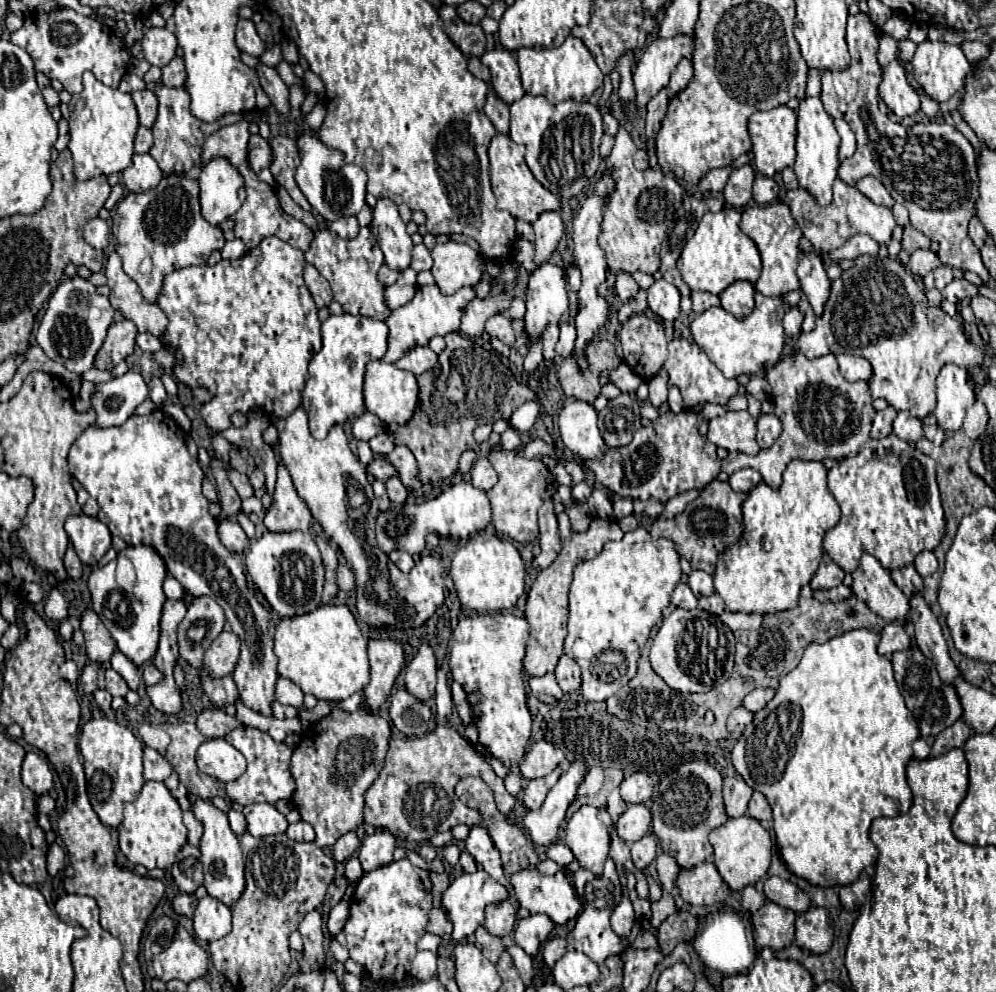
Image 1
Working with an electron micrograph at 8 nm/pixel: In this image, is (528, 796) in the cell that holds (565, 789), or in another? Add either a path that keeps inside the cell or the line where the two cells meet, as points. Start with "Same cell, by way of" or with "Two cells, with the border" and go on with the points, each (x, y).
Two cells, with the border (526, 811), (537, 810), (541, 807), (543, 801), (547, 798), (547, 793), (557, 784), (559, 777), (564, 773), (564, 769)

